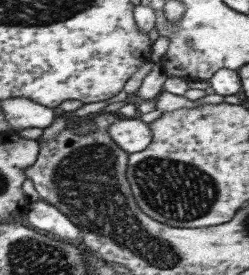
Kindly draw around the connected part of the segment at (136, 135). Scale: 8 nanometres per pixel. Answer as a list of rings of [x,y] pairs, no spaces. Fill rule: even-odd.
[[[121,117],[109,132],[121,147],[130,154],[146,150],[153,140],[153,129],[140,119]]]

